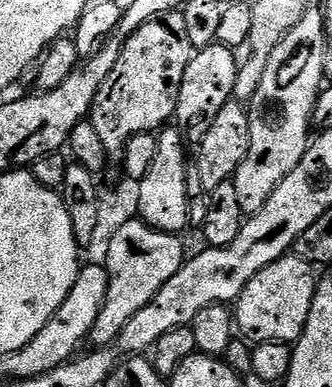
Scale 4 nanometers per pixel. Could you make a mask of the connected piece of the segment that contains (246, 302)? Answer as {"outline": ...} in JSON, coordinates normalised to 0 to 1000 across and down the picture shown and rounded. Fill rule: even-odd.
{"outline":[[[858,659],[798,687],[798,698],[786,698],[786,708],[774,708],[774,718],[762,718],[762,729],[726,749],[720,773],[705,778],[702,837],[717,866],[759,891],[886,891],[931,832],[952,742],[952,695],[895,659]]]}

